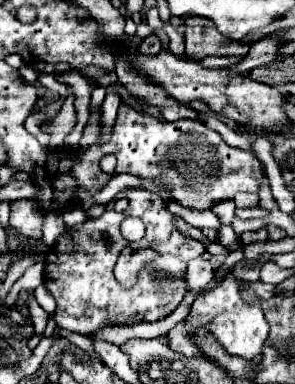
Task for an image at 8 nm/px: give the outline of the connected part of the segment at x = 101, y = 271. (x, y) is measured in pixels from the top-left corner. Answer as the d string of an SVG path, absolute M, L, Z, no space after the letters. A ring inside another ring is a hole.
M125 188L117 194L115 200L105 206L105 212L99 218L95 220L89 218L85 224L77 224L71 228L65 226L65 232L55 240L55 244L49 250L49 256L45 260L45 288L57 302L57 310L53 318L59 328L67 328L79 334L91 334L93 330L109 326L109 324L163 320L181 304L181 300L185 298L189 290L187 282L183 280L187 262L191 258L203 256L203 252L207 250L201 240L177 230L175 214L167 210L167 200L161 194L149 192L149 190ZM121 198L127 200L127 208L123 212L117 212L115 200L121 200ZM125 216L139 216L145 222L147 232L141 240L129 242L121 236L119 226ZM99 232L107 232L113 240L113 246L107 248ZM125 246L131 246L135 250L151 248L153 252L157 252L155 262L139 272L139 278L135 286L131 288L123 288L113 276L113 266L117 262L119 252ZM87 248L91 250L87 252ZM173 292L175 292L175 300L171 298ZM87 312L95 312L89 316L91 320L87 320Z

